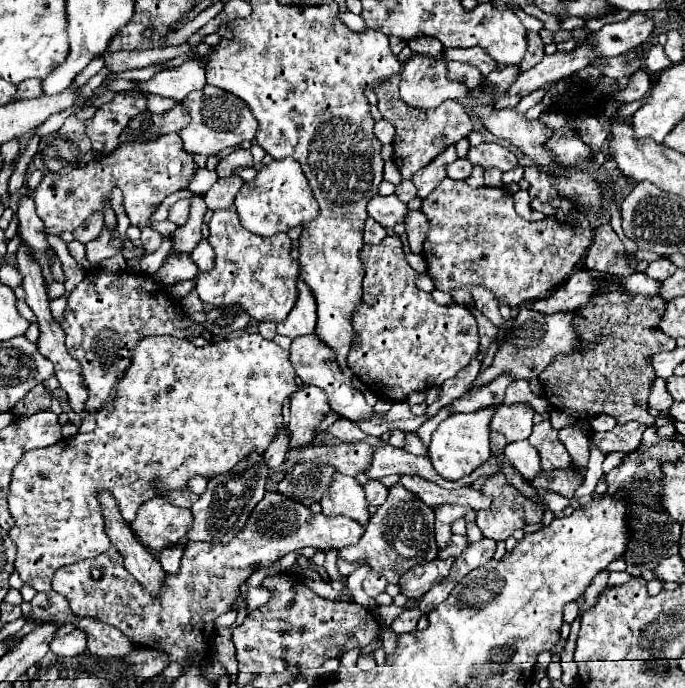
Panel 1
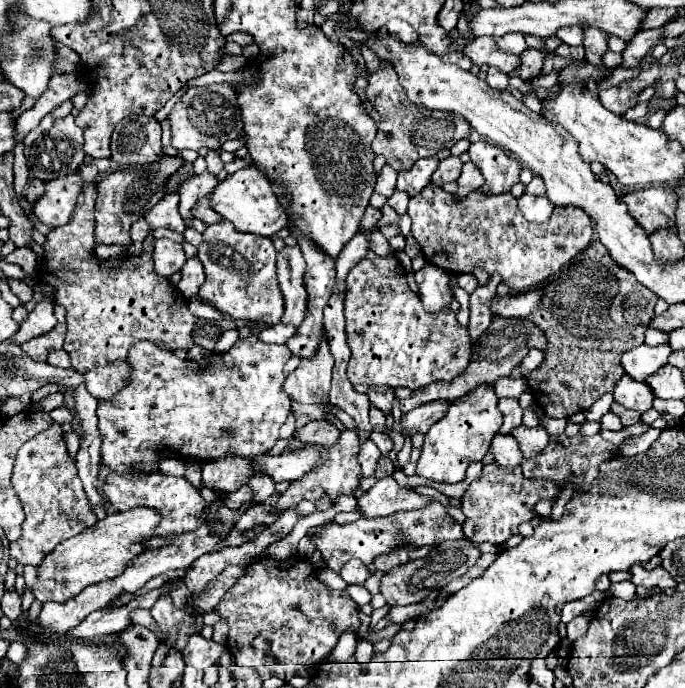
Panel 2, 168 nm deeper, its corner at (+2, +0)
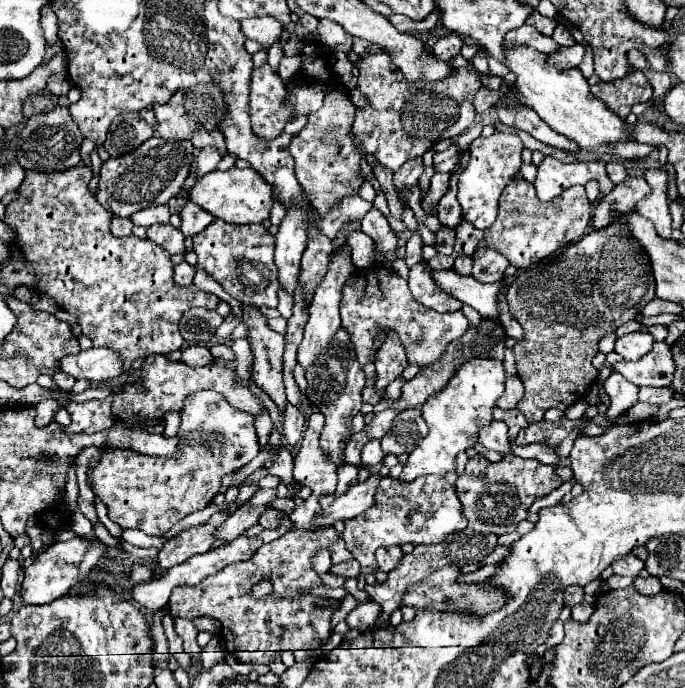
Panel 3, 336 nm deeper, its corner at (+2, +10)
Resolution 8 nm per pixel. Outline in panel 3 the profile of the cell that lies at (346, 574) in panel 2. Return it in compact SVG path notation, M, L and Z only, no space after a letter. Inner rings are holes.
M337 540L335 544L331 544L331 558L333 558L333 564L341 564L341 562L347 562L351 560L351 552L345 548L345 542L343 540Z

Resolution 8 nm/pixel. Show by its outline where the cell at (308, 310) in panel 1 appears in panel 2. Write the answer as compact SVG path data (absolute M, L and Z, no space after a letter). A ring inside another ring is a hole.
M285 246L277 254L277 280L283 292L283 324L299 326L307 310L307 292L303 286L305 258L299 246Z

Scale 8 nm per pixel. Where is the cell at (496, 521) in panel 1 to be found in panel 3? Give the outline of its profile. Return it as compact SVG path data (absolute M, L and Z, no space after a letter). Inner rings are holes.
M507 454L499 462L489 462L481 456L475 456L467 462L465 474L457 478L455 488L463 506L463 514L469 520L469 528L501 536L513 532L517 524L527 518L529 506L537 498L547 496L553 488L561 486L563 480L559 480L561 478L557 476L555 468L541 464L539 460L523 460L515 454Z

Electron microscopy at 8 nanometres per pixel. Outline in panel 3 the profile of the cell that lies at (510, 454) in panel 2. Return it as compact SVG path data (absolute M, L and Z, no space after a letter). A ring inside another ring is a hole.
M493 420L491 426L481 428L479 442L489 450L499 452L501 456L507 456L511 452L511 444L509 444L509 436L507 436L507 424L499 422L499 420Z

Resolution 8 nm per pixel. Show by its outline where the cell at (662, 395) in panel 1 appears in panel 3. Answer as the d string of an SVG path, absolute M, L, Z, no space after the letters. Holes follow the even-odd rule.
M613 372L607 380L605 380L605 392L611 398L611 406L605 414L609 420L621 416L625 410L629 410L633 404L639 402L637 394L639 388L635 384L631 384L629 380L625 380L619 372Z

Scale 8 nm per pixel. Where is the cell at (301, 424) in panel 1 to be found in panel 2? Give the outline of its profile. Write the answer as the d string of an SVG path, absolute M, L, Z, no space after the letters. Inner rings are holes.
M323 334L323 342L319 346L319 354L315 358L301 358L297 370L293 370L283 384L287 396L301 404L323 404L329 402L329 386L331 386L331 370L333 358L327 350L327 338Z

